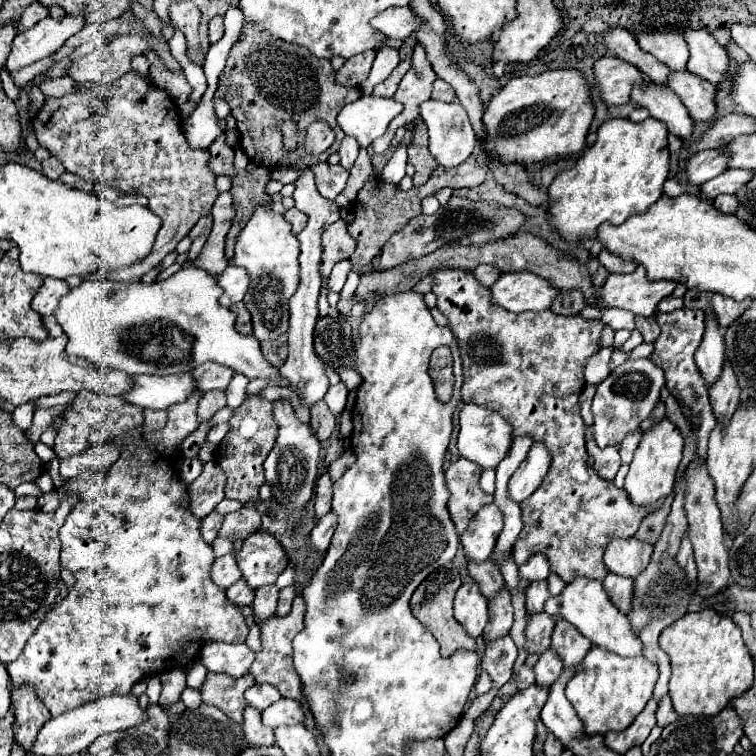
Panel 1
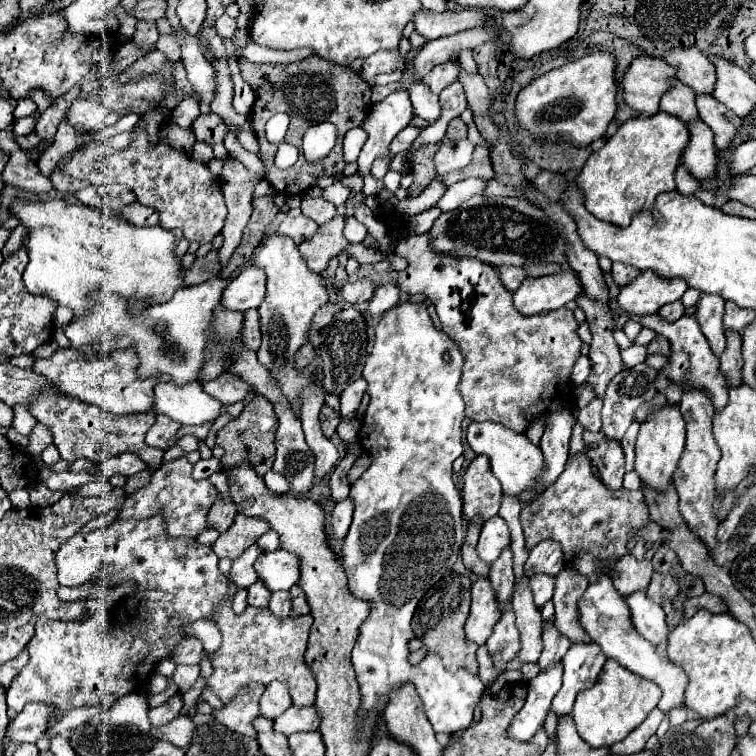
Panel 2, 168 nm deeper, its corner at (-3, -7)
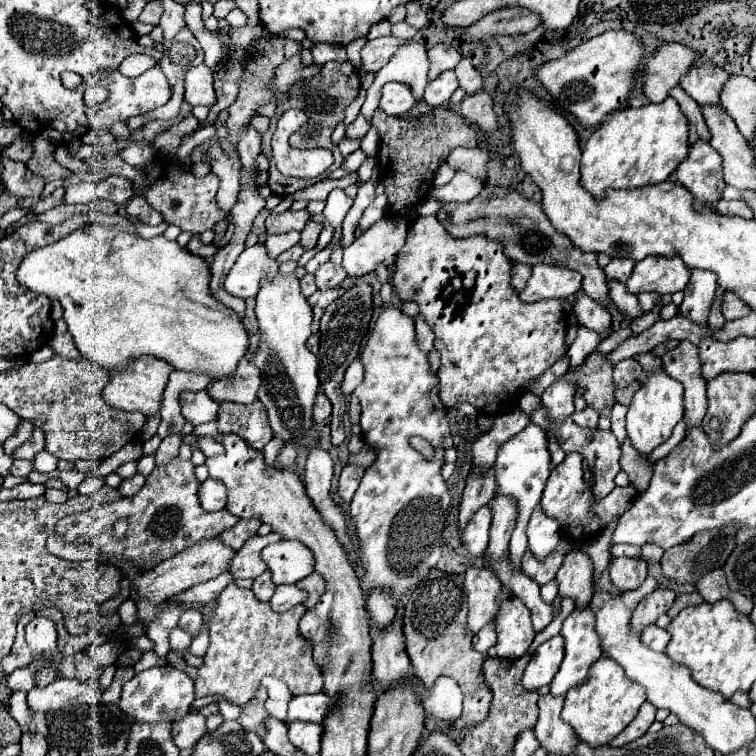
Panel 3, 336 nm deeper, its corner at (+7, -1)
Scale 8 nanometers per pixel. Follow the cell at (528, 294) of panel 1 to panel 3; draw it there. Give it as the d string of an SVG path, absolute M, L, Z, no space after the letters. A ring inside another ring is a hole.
M540 264L532 268L532 276L526 282L524 290L518 292L518 298L522 302L538 302L546 298L566 298L570 294L576 294L576 290L580 288L580 282L582 278L574 270Z

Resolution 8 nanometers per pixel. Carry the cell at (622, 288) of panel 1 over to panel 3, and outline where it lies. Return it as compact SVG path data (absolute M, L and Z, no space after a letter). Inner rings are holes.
M644 258L636 262L632 276L626 282L626 290L634 296L642 292L674 294L688 284L690 270L682 258Z

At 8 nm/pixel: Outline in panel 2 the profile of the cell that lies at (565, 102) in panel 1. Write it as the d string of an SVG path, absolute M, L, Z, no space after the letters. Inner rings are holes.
M594 52L532 80L516 98L520 126L538 138L564 136L574 146L588 146L596 138L602 138L618 110L616 66L618 62L612 52Z

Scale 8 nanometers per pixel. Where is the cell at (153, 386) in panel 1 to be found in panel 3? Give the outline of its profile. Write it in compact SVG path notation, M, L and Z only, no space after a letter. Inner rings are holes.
M206 390L200 392L182 392L180 394L180 408L182 408L182 416L196 424L204 424L216 418L218 414L218 404L208 396Z

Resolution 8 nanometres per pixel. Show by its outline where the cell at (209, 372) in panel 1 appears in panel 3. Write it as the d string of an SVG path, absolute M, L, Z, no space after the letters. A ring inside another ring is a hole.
M242 358L238 362L238 368L236 368L234 376L212 382L206 388L206 392L216 402L240 402L240 404L248 404L248 402L256 400L258 388L260 388L260 372L246 358Z

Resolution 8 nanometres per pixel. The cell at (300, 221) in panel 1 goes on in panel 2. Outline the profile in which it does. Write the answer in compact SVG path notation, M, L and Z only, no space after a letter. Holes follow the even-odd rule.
M296 216L296 218L286 218L280 226L278 226L278 234L282 236L290 236L296 244L302 244L304 240L310 240L314 236L314 232L318 230L318 224L306 216Z

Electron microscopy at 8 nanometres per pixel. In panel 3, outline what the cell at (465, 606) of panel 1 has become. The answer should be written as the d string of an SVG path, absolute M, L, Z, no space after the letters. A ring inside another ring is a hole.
M468 568L464 574L468 592L468 622L466 628L476 634L496 614L496 594L500 592L498 576L488 568Z

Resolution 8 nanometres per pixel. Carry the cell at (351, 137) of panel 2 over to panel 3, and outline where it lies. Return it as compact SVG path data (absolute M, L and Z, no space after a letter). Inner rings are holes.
M358 114L358 118L350 126L346 126L346 138L362 138L366 132L368 132L368 122L362 114Z

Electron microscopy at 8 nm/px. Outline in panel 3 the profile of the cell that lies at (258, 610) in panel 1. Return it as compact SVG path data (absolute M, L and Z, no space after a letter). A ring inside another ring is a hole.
M276 586L270 598L270 606L274 612L286 612L300 602L304 602L304 592L296 586Z

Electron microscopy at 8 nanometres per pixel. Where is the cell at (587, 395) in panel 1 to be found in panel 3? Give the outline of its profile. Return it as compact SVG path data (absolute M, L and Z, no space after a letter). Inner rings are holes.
M586 406L582 412L574 412L572 414L572 420L578 424L578 426L586 426L586 428L596 428L598 424L598 412L592 408L592 406Z

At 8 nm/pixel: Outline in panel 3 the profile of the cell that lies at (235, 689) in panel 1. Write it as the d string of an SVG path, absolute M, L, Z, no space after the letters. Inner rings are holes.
M258 690L258 694L246 702L244 706L240 706L240 726L248 732L256 732L258 736L264 736L264 718L268 718L268 712L264 710L264 700L266 700L266 690Z

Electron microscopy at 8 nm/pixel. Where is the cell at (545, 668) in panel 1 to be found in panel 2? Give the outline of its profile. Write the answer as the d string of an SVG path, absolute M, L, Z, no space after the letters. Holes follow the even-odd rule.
M544 622L542 640L544 640L544 650L542 650L542 656L540 656L540 662L538 664L544 670L550 664L560 662L564 658L564 654L570 648L570 642L566 642L564 636L558 636L558 630L552 626L552 622Z

